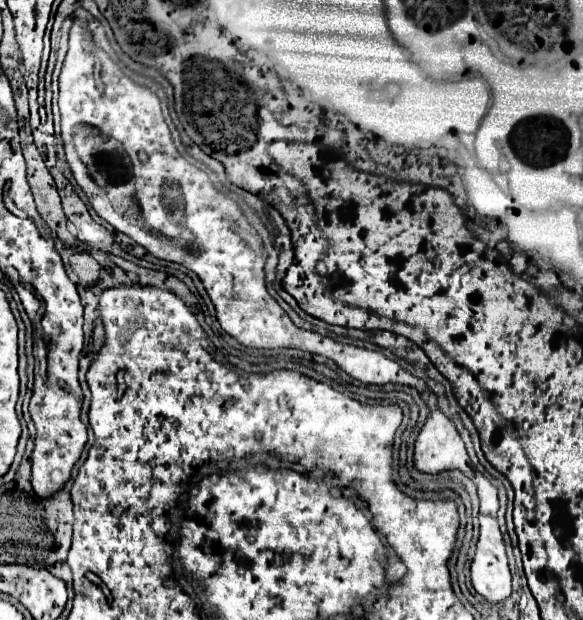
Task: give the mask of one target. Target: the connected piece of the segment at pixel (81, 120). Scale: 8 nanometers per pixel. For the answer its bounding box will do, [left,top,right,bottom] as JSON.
[58,20,512,602]

